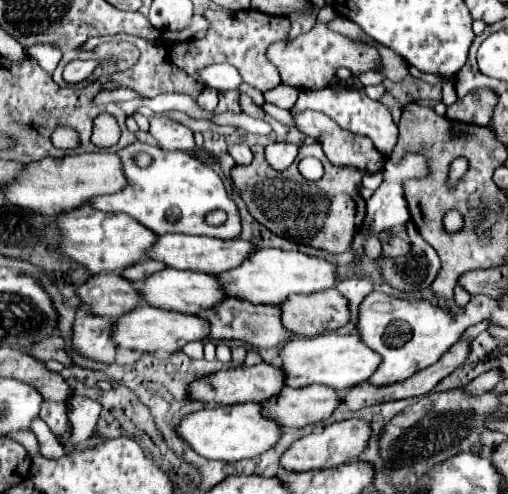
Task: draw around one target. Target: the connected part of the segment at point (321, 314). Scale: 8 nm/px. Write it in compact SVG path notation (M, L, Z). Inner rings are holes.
M335 290L313 292L311 296L291 296L281 306L281 320L295 336L319 336L335 332L349 320L347 300Z

